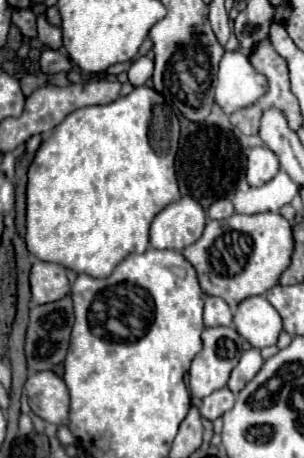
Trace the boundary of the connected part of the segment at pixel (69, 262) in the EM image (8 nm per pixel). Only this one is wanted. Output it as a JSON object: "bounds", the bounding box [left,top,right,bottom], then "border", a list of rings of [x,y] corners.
{"bounds":[25,87,180,277],"border":[[[136,87],[130,95],[118,97],[116,101],[108,105],[94,105],[94,107],[84,107],[74,113],[70,113],[58,127],[56,131],[42,141],[40,149],[36,151],[36,157],[28,169],[28,215],[26,215],[25,243],[30,255],[64,265],[76,273],[86,273],[90,277],[108,277],[114,267],[130,253],[144,253],[148,249],[148,229],[152,219],[172,201],[180,199],[178,183],[176,183],[176,173],[174,173],[174,153],[178,149],[178,135],[180,135],[180,125],[176,115],[168,109],[164,103],[164,97],[156,93],[152,87]]]}

